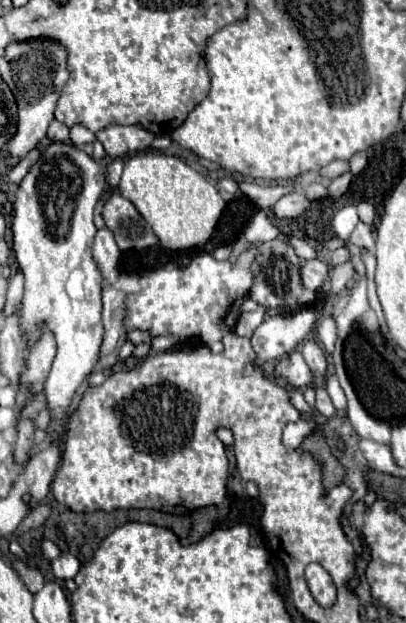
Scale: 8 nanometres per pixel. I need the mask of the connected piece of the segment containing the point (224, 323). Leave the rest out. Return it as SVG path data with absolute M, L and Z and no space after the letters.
M250 245L236 263L228 263L228 261L216 261L210 253L198 253L196 257L184 257L183 266L175 265L169 262L156 271L146 273L140 279L140 291L134 295L128 295L126 299L126 329L142 329L142 331L150 331L150 335L158 337L158 335L174 335L180 337L182 343L190 337L200 337L204 345L208 345L212 351L220 351L220 339L226 331L232 331L238 315L240 315L240 305L248 295L248 289L252 285L252 273L250 273L250 265L256 257L258 249L256 245Z

